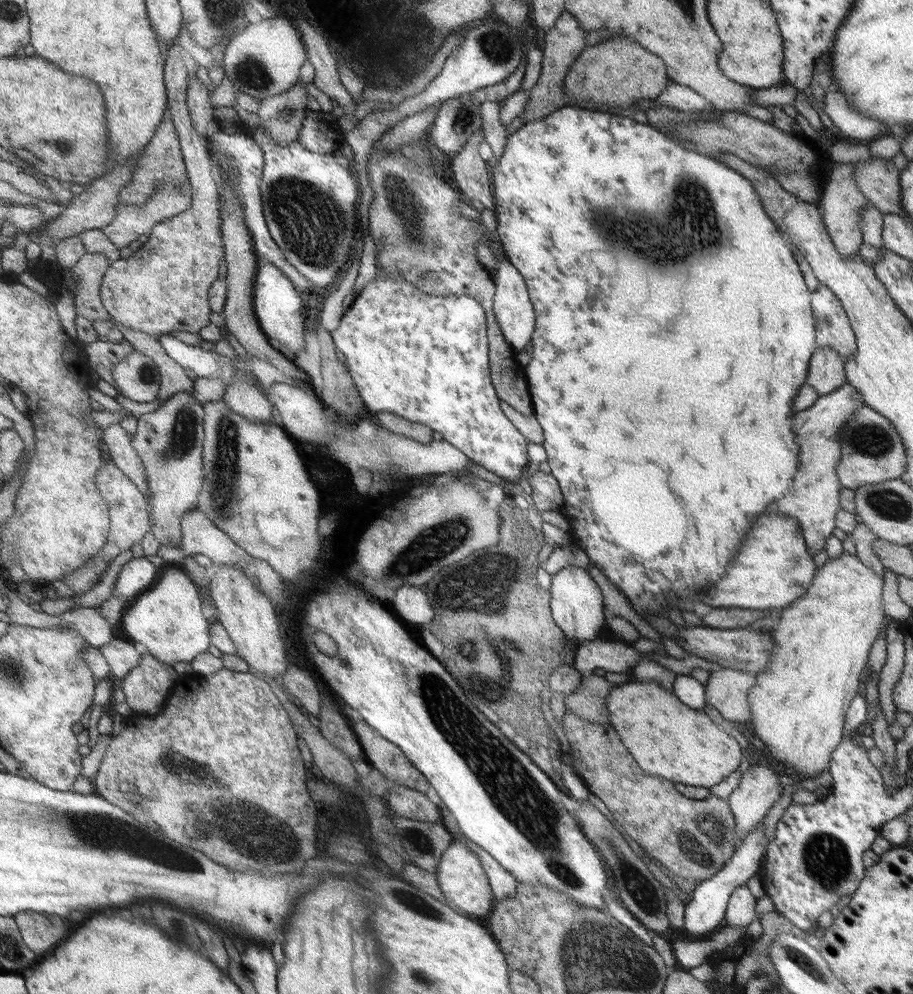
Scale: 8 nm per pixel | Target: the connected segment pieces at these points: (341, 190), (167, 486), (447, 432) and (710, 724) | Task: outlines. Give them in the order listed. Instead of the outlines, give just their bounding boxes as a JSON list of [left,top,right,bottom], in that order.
[[252,126,358,288],[132,392,205,546],[331,271,528,481],[607,680,742,788]]

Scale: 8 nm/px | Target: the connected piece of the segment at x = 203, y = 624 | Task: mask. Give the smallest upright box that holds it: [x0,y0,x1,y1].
[122,564,211,667]

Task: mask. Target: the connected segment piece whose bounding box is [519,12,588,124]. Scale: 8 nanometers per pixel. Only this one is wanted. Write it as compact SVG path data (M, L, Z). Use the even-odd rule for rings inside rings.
M564 12L554 24L554 27L545 33L541 41L543 47L543 62L540 77L536 85L528 93L528 101L524 106L524 111L519 114L523 124L540 120L552 112L566 106L564 92L562 90L564 79L568 75L569 67L580 56L586 46L586 30L578 24L578 18Z

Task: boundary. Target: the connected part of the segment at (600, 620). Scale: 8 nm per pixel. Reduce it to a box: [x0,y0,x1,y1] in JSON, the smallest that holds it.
[551,565,604,648]

